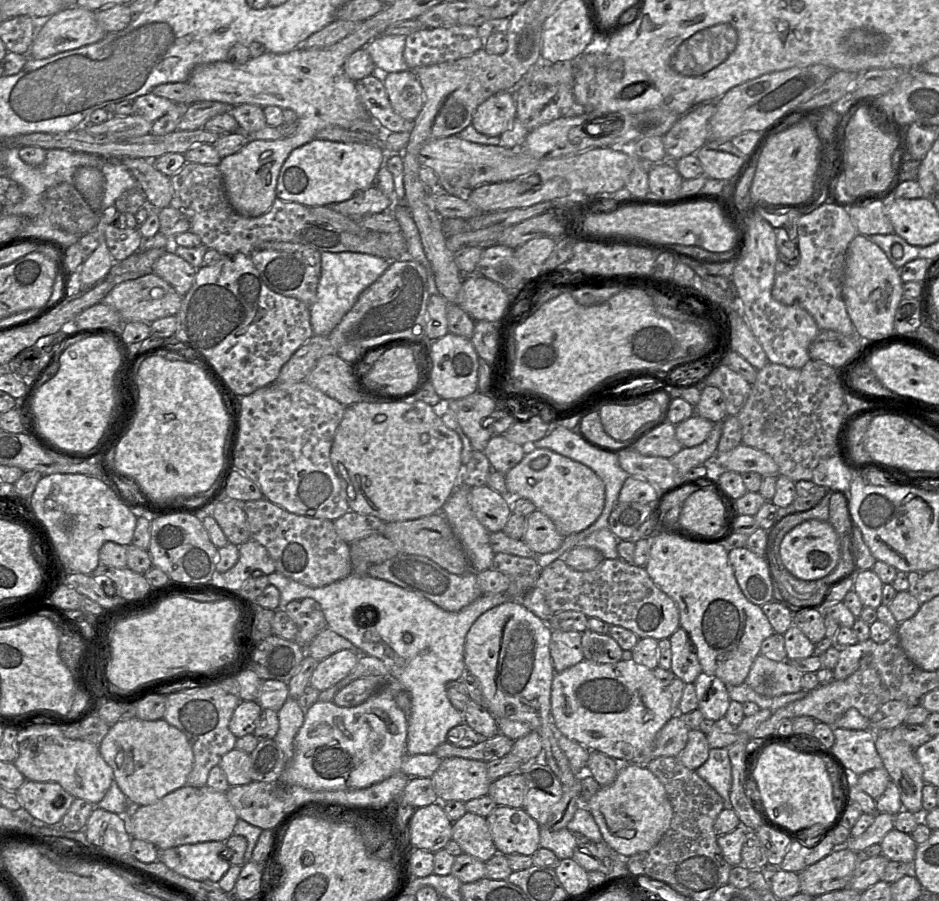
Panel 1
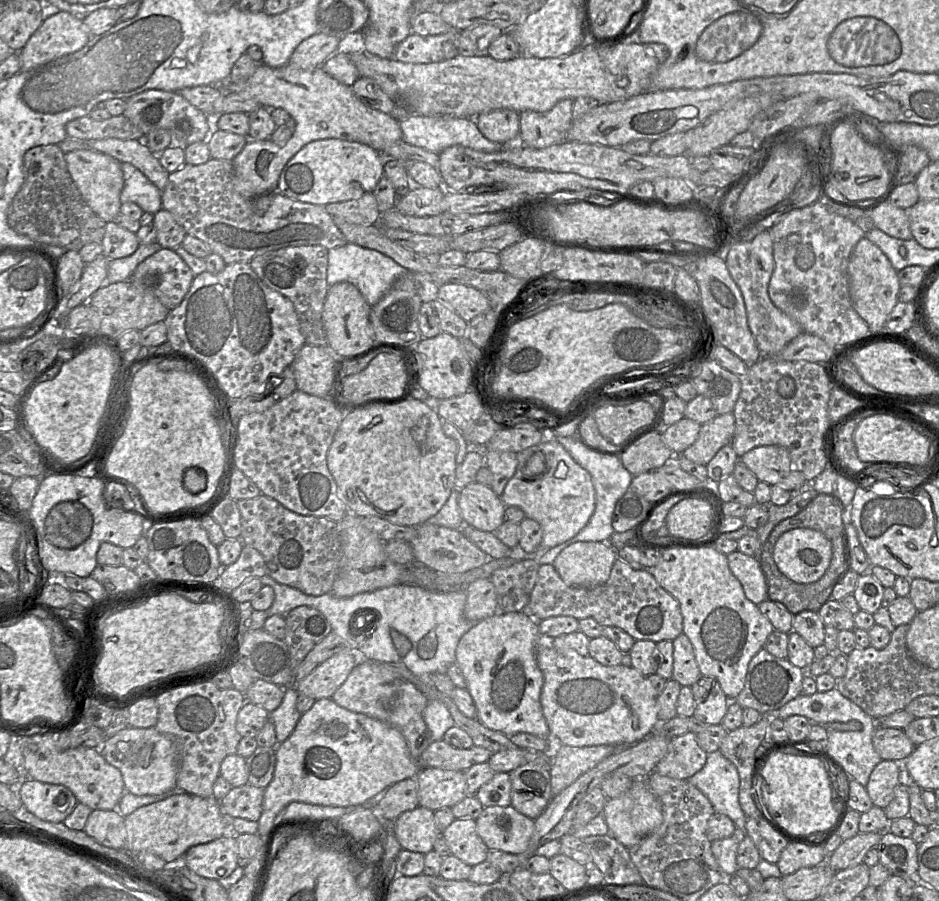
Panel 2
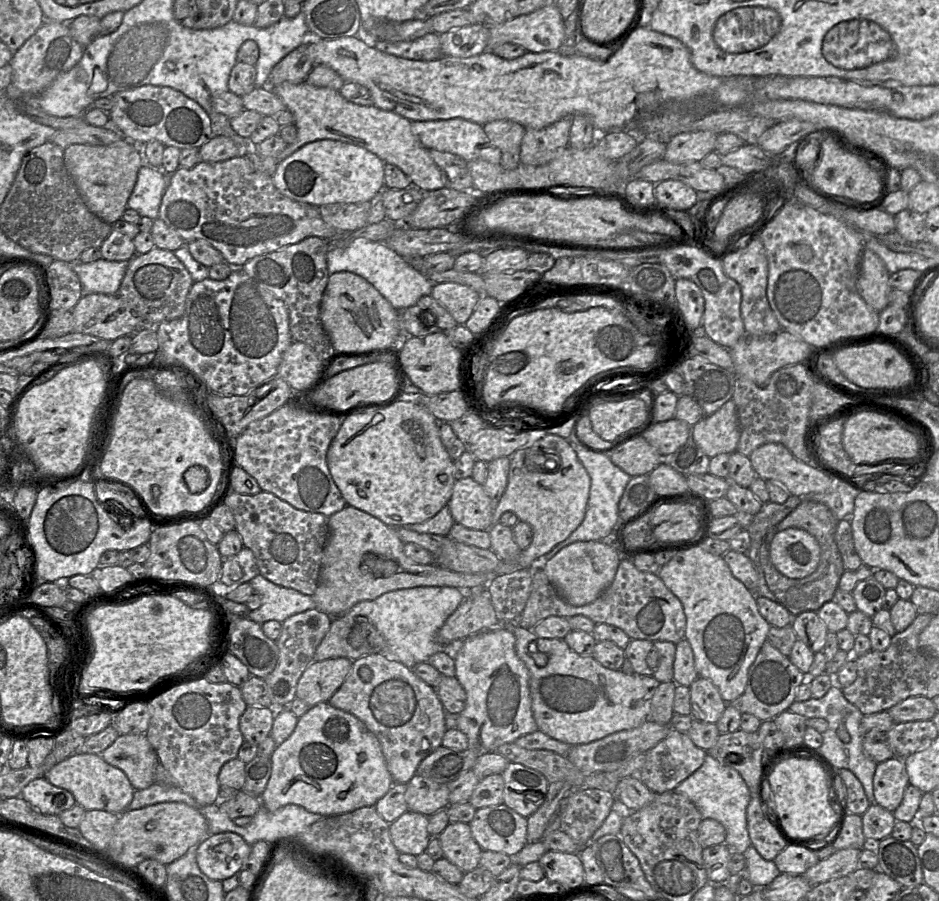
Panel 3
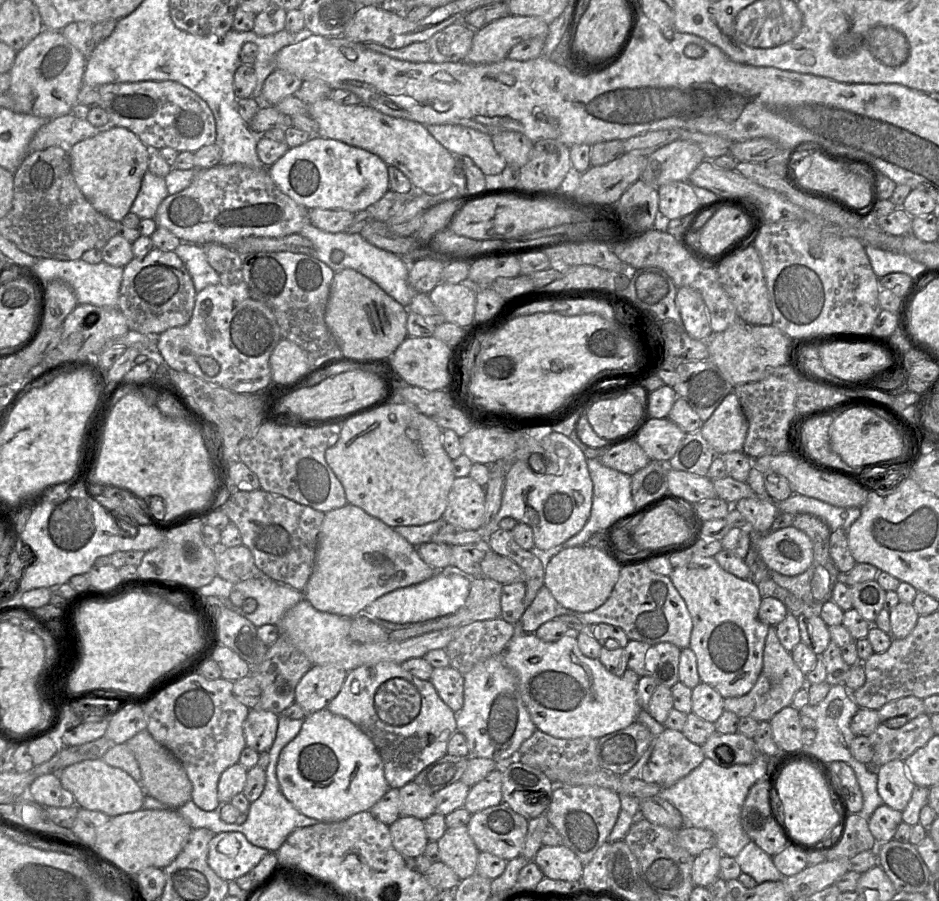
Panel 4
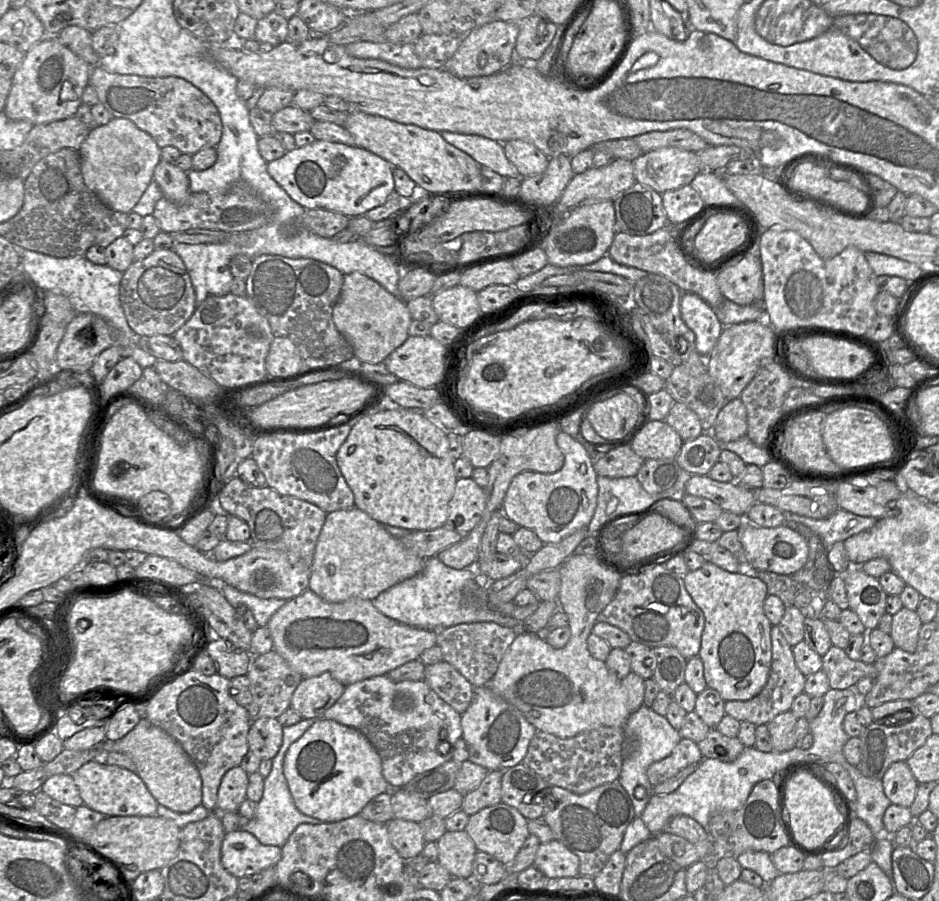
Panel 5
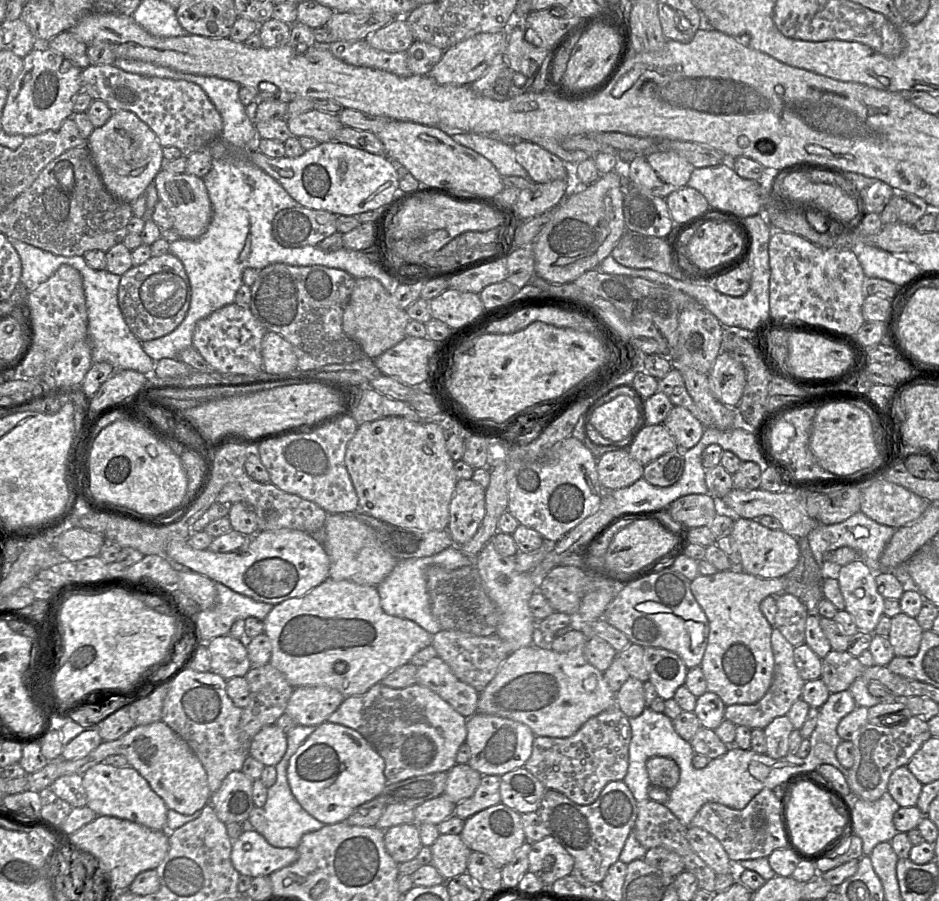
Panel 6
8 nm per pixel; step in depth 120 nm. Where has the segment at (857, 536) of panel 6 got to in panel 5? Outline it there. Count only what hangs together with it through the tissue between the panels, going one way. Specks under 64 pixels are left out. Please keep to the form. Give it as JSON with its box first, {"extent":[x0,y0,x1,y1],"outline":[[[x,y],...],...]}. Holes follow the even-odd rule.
{"extent":[785,509,878,549],"outline":[[[837,509],[832,515],[823,519],[814,519],[791,512],[785,513],[786,520],[792,520],[804,524],[816,533],[824,546],[830,549],[834,543],[845,541],[847,538],[870,529],[878,519],[853,514]]]}

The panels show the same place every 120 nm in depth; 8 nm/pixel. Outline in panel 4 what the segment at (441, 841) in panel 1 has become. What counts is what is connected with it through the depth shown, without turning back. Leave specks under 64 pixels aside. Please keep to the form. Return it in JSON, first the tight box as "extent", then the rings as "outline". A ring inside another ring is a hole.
{"extent":[390,816,428,857],"outline":[[[400,816],[390,825],[392,844],[404,857],[424,854],[428,844],[424,821],[413,816]]]}

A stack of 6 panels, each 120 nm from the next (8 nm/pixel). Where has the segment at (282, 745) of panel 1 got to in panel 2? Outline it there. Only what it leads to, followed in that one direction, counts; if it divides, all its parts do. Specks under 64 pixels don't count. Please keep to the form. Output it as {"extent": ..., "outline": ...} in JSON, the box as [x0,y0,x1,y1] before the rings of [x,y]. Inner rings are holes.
{"extent":[270,687,301,743],"outline":[[[285,687],[285,696],[280,706],[270,713],[270,720],[274,723],[278,743],[283,743],[294,731],[301,713],[296,704],[298,691],[296,687]]]}

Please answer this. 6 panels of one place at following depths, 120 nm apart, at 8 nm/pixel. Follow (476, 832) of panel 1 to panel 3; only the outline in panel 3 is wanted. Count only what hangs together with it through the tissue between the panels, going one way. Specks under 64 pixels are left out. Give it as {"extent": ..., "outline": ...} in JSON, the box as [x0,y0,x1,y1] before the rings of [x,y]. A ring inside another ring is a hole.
{"extent":[437,823,483,873],"outline":[[[450,823],[437,838],[444,858],[464,873],[479,866],[483,850],[474,839],[470,824]]]}

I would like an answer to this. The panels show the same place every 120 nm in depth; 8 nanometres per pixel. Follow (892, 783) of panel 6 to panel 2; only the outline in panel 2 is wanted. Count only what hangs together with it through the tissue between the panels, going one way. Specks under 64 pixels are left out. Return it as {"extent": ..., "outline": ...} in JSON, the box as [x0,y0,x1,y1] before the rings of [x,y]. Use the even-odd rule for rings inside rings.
{"extent":[865,760,901,809],"outline":[[[881,760],[865,786],[873,806],[884,809],[894,798],[895,787],[901,782],[901,764],[893,760]]]}

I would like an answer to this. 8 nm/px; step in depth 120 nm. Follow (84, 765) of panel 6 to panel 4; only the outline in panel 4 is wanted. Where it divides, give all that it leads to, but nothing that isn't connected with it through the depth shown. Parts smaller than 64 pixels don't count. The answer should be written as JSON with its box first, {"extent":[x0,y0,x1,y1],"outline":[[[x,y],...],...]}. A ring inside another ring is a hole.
{"extent":[126,729,192,808],"outline":[[[147,729],[136,734],[126,744],[139,764],[142,774],[140,785],[146,795],[175,808],[179,808],[192,800],[192,784],[184,767],[168,749],[152,737]]]}

